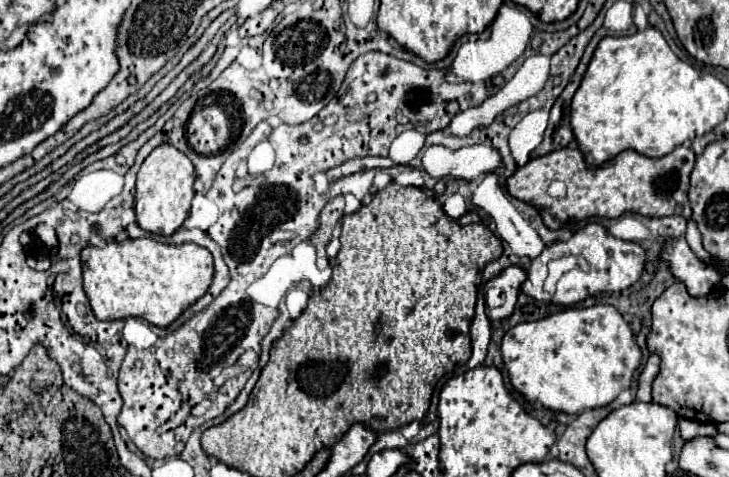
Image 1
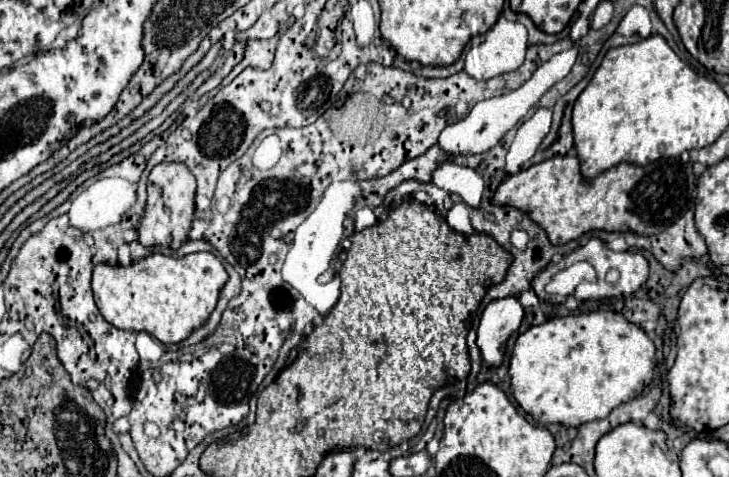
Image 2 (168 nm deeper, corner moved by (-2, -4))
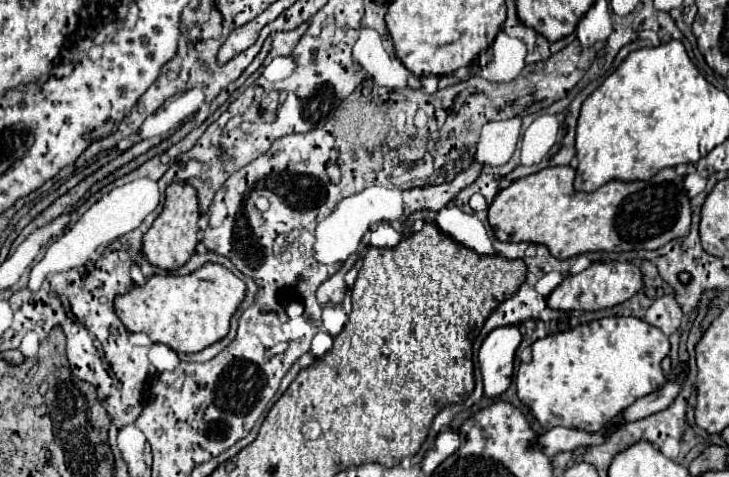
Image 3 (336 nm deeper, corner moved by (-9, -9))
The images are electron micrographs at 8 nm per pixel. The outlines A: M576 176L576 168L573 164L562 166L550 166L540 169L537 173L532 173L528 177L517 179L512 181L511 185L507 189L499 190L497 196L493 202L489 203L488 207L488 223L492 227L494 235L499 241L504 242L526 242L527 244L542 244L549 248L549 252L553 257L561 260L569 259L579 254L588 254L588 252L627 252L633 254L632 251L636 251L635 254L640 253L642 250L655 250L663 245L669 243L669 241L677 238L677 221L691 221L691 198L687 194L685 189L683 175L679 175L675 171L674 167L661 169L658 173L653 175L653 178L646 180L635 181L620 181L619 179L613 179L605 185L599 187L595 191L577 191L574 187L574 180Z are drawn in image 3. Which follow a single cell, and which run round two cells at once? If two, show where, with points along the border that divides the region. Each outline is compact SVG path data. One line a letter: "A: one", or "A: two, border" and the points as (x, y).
A: one

